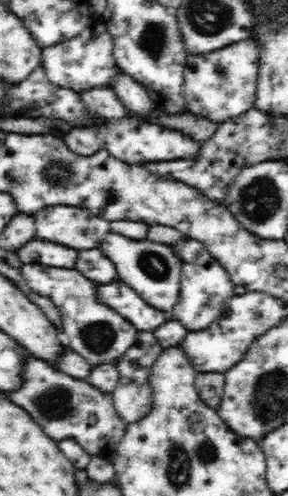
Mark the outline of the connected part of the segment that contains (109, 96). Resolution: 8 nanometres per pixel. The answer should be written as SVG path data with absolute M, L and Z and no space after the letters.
M100 87L80 92L80 97L87 111L104 121L125 118L128 109L122 100L114 94L112 88Z

